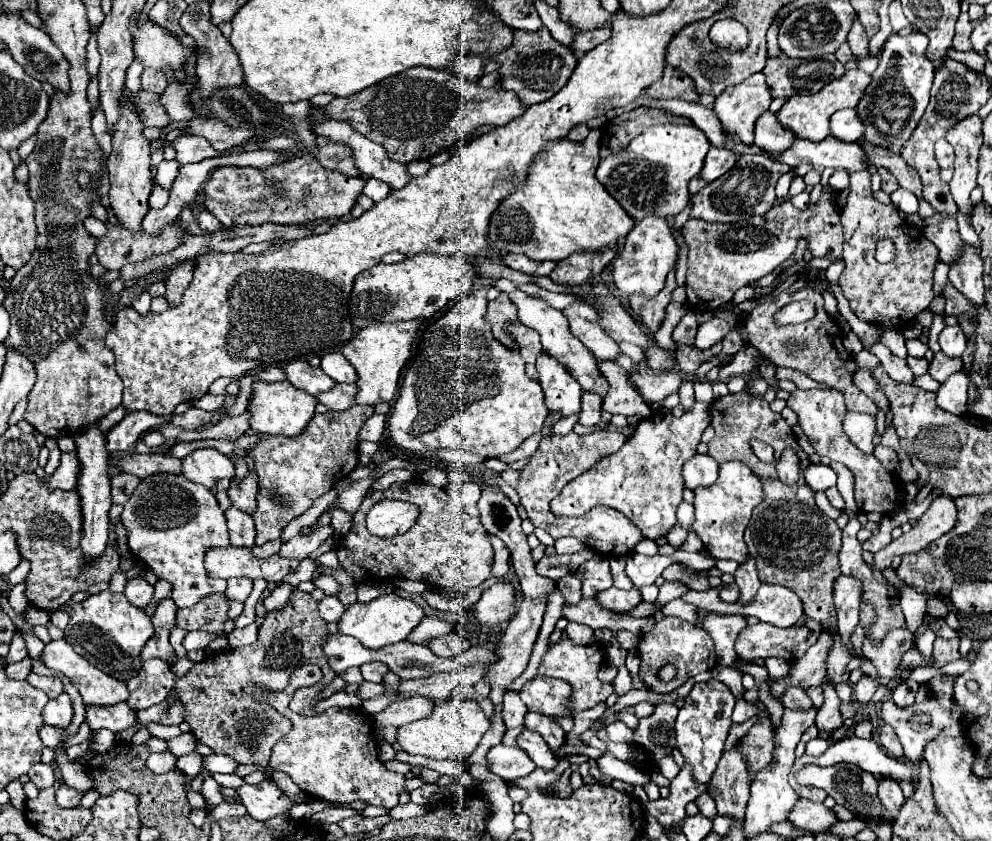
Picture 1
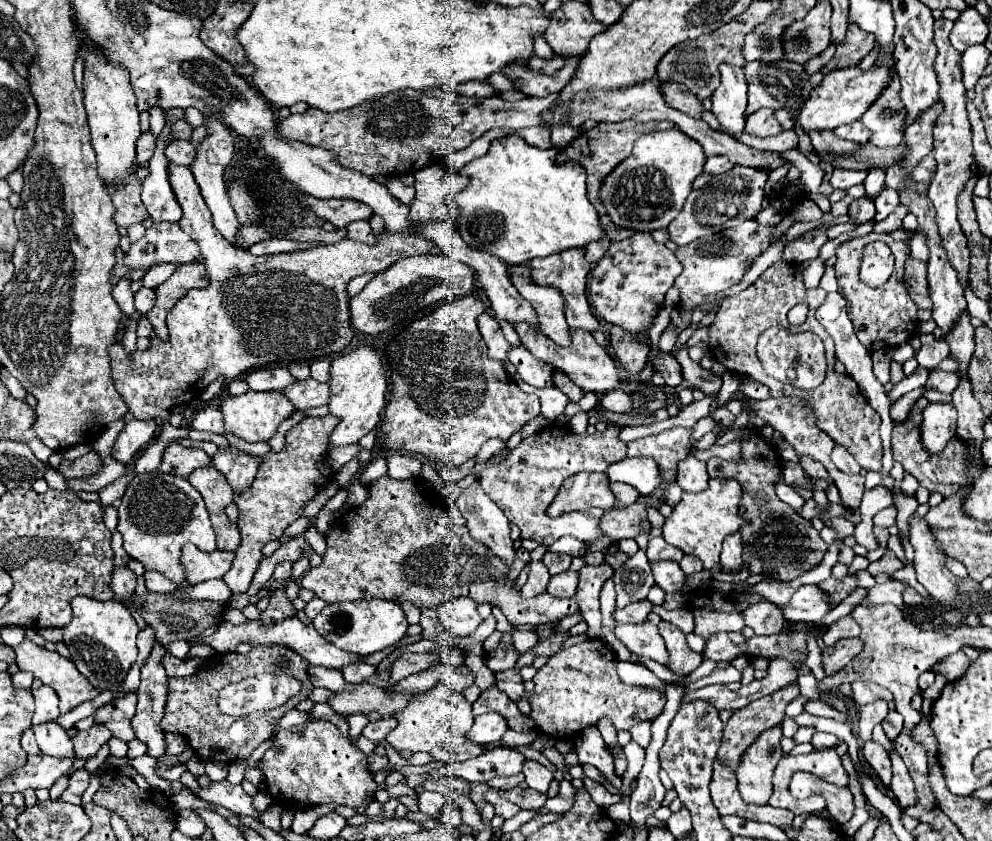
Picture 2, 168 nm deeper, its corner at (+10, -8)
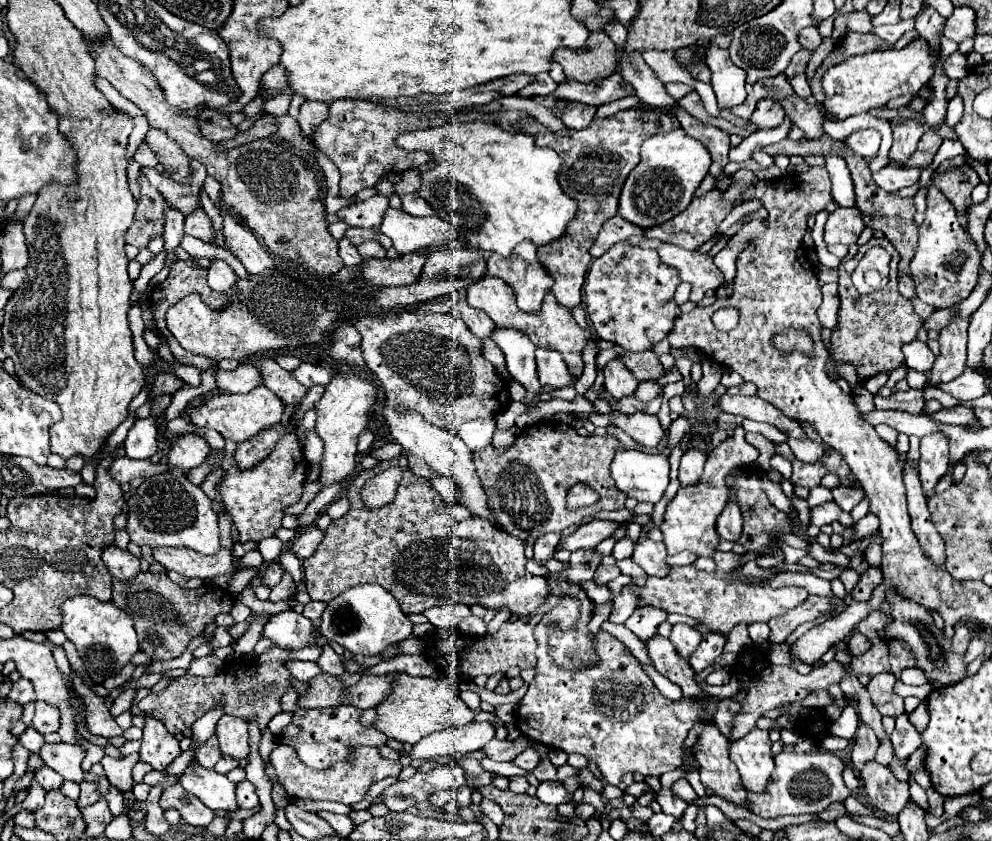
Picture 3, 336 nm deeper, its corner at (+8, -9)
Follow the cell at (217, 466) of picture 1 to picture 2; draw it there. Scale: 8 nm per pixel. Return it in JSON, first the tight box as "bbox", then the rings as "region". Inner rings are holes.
{"bbox":[160,442,210,478],"region":[[[172,442],[166,450],[164,450],[164,458],[160,464],[162,472],[174,474],[174,476],[182,476],[188,478],[192,474],[192,470],[202,468],[210,462],[210,456],[200,450],[200,448],[190,448],[190,446],[182,446],[178,442]]]}

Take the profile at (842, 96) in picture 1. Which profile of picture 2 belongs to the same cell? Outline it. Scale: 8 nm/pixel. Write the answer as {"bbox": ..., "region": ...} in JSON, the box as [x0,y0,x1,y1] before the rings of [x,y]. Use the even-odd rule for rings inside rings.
{"bbox":[798,66,892,132],"region":[[[844,66],[844,68],[834,68],[830,70],[820,86],[812,90],[812,98],[802,106],[802,114],[798,116],[798,122],[806,132],[810,130],[834,130],[836,126],[856,122],[860,116],[868,110],[870,104],[874,104],[874,98],[882,94],[882,90],[890,84],[892,70],[888,66],[884,68],[870,68],[870,70],[860,70],[858,66]]]}

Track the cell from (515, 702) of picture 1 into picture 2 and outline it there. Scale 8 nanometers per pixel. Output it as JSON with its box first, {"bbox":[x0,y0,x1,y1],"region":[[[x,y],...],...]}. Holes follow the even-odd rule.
{"bbox":[466,712,508,744],"region":[[[488,712],[488,714],[476,716],[466,738],[474,744],[490,744],[490,742],[498,742],[506,730],[508,730],[508,724],[504,716],[496,712]]]}

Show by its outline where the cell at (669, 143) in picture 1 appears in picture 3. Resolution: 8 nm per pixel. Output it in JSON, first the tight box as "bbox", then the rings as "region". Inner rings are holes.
{"bbox":[618,129,712,229],"region":[[[674,129],[648,137],[640,147],[640,163],[630,171],[622,187],[618,213],[624,215],[626,221],[642,229],[666,223],[688,207],[694,191],[708,173],[710,163],[712,159],[708,149],[698,139],[690,137],[684,129]]]}

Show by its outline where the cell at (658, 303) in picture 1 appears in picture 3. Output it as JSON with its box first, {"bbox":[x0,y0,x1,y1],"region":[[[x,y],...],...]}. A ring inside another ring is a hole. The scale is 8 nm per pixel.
{"bbox":[604,359,638,397],"region":[[[612,359],[606,363],[604,367],[604,389],[614,397],[626,397],[632,395],[634,389],[638,387],[638,379],[632,375],[632,371],[620,361],[620,359]]]}

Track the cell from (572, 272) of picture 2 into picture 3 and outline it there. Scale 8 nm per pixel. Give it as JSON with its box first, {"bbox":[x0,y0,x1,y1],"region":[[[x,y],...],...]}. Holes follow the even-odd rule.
{"bbox":[512,111,680,311],"region":[[[618,111],[612,117],[594,119],[590,127],[584,131],[562,129],[554,133],[540,123],[512,123],[512,125],[518,129],[530,129],[530,135],[536,139],[538,145],[552,147],[564,159],[560,183],[574,199],[580,201],[576,223],[568,227],[570,233],[568,239],[560,239],[560,243],[552,243],[552,247],[538,251],[538,261],[554,279],[552,295],[558,299],[562,307],[574,311],[582,303],[582,283],[592,261],[588,249],[594,245],[596,233],[600,233],[604,221],[616,215],[620,187],[624,185],[628,173],[640,161],[640,145],[654,133],[678,129],[680,123],[678,119],[668,115],[638,115],[638,111]]]}

